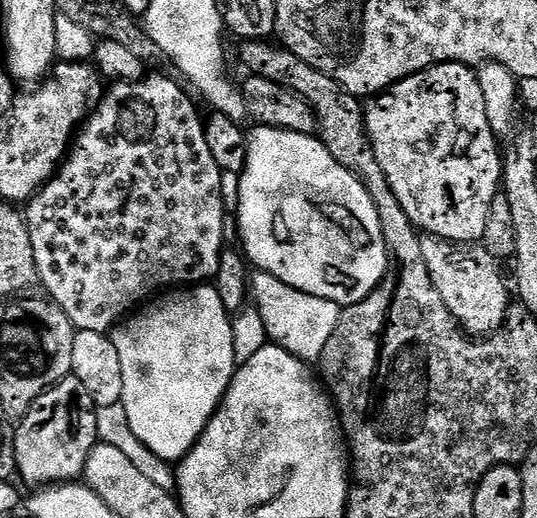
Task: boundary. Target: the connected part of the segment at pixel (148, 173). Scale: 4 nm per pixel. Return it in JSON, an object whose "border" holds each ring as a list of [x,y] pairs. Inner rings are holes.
{"border":[[[158,73],[144,74],[142,79],[132,83],[112,82],[106,88],[103,98],[94,104],[93,110],[78,128],[69,148],[69,157],[63,160],[51,180],[37,194],[31,196],[26,204],[25,218],[29,229],[29,241],[33,241],[33,261],[37,261],[39,283],[48,291],[44,292],[51,302],[63,310],[65,317],[69,317],[76,331],[110,332],[124,316],[134,312],[137,305],[142,304],[148,297],[164,289],[203,285],[214,280],[219,268],[219,255],[225,250],[223,222],[227,219],[226,213],[228,214],[221,193],[223,171],[217,165],[217,161],[213,161],[213,153],[209,153],[209,145],[203,132],[204,120],[201,115],[199,119],[194,103],[181,90],[183,89],[180,84]]]}

